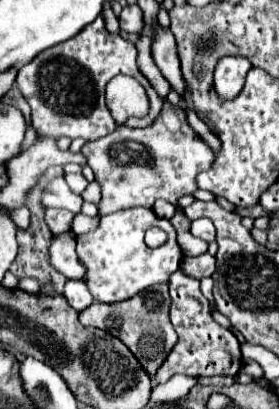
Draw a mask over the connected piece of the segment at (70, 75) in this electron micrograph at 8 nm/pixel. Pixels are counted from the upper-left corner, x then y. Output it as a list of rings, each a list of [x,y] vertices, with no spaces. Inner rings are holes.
[[[98,16],[92,26],[86,26],[72,42],[62,42],[60,46],[52,46],[52,50],[44,50],[38,54],[30,64],[22,66],[16,76],[16,86],[20,88],[22,96],[32,108],[32,126],[38,136],[46,138],[84,138],[84,140],[98,140],[118,126],[110,116],[104,104],[104,86],[116,74],[126,74],[136,78],[148,92],[152,110],[146,118],[128,120],[126,126],[130,128],[144,128],[150,126],[156,116],[160,114],[164,98],[152,90],[152,84],[144,80],[144,74],[138,70],[136,64],[136,46],[126,42],[122,36],[114,36],[106,30],[104,18]]]

